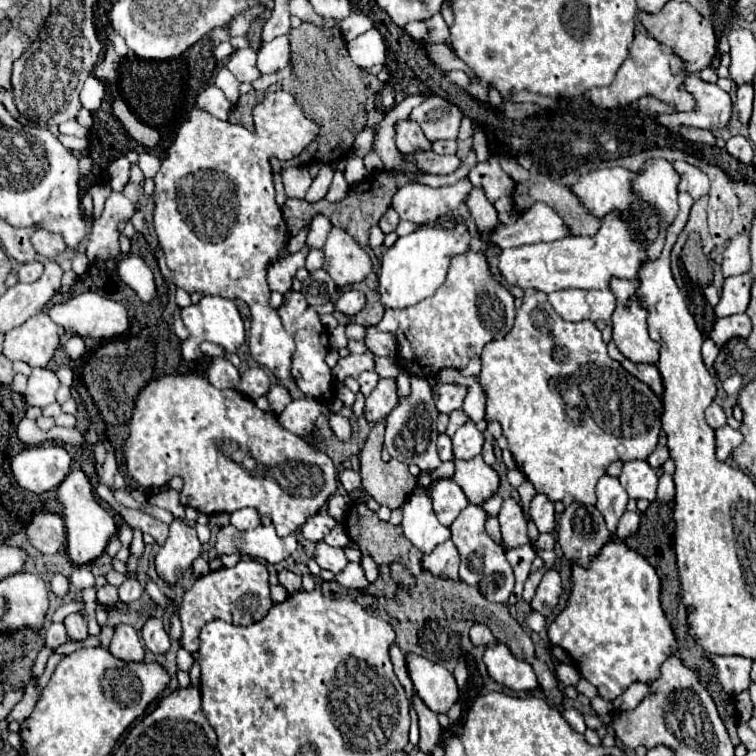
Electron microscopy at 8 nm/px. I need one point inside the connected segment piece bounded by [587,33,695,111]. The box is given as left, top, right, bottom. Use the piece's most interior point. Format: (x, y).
(646, 71)

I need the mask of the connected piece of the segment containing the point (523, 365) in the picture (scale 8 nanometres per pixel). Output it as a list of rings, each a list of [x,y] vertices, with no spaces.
[[[527,289],[523,295],[523,305],[517,309],[517,317],[515,317],[515,325],[511,329],[509,335],[505,335],[501,341],[493,341],[487,343],[483,353],[481,353],[481,373],[479,373],[479,383],[485,391],[487,403],[485,403],[485,421],[497,421],[503,429],[503,435],[509,441],[509,451],[513,453],[515,465],[517,469],[523,473],[523,465],[525,465],[525,477],[527,481],[533,483],[537,493],[547,495],[549,501],[561,501],[565,507],[571,503],[581,503],[581,505],[595,505],[595,485],[599,481],[599,477],[605,473],[605,469],[613,463],[613,461],[633,461],[633,459],[647,459],[657,445],[659,439],[659,431],[661,431],[661,413],[663,413],[663,403],[661,399],[645,385],[641,383],[637,377],[633,377],[631,373],[627,373],[619,361],[613,361],[607,355],[607,345],[601,339],[601,331],[591,323],[591,321],[565,321],[561,319],[555,309],[551,307],[551,303],[547,301],[545,293],[539,293],[535,289]]]

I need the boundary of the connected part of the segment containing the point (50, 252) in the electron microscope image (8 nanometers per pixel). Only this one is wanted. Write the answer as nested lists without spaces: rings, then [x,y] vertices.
[[[37,229],[31,237],[31,243],[35,251],[47,259],[55,259],[61,253],[65,253],[65,241],[57,233],[47,233],[43,229]]]

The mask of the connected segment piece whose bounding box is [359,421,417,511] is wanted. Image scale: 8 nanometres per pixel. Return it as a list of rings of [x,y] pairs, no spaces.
[[[379,421],[373,425],[367,441],[365,441],[365,447],[361,449],[359,453],[359,461],[361,461],[361,467],[359,467],[359,473],[361,473],[361,481],[363,481],[363,489],[379,503],[379,505],[387,505],[391,511],[401,507],[403,501],[413,493],[413,487],[417,487],[417,479],[411,477],[409,469],[407,469],[407,463],[401,463],[397,459],[391,459],[391,461],[381,461],[381,447],[383,447],[383,431],[385,431],[385,423]]]

